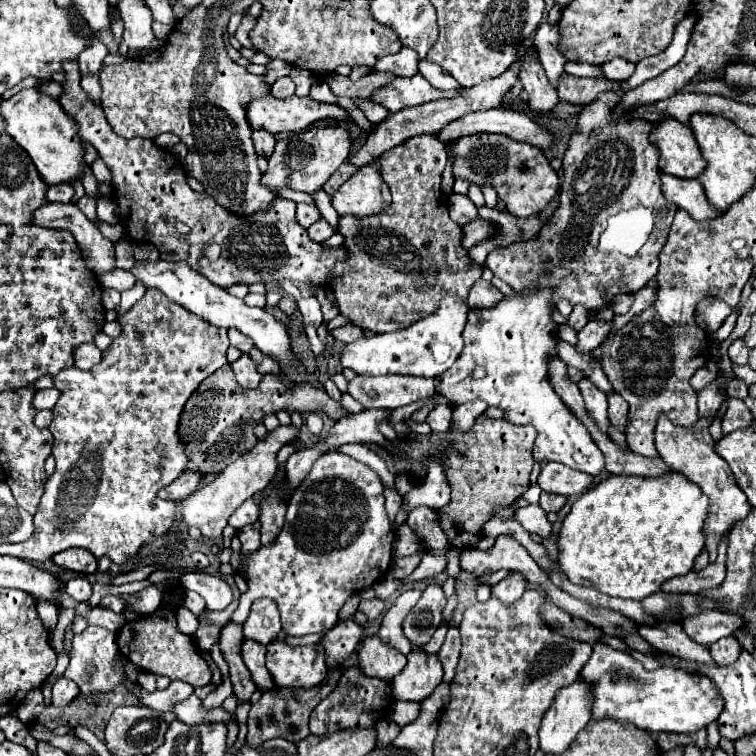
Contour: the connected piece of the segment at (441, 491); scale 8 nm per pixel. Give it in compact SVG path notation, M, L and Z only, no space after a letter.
M434 457L424 483L420 487L412 487L412 491L404 495L404 509L406 509L406 513L410 513L422 505L440 509L440 507L444 507L444 503L448 503L448 499L450 499L448 481L444 479L444 469L440 467L440 457Z

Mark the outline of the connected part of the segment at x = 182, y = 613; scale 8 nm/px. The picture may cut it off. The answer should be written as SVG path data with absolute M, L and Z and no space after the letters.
M180 607L176 611L176 619L178 619L178 629L186 635L194 635L194 631L198 629L198 619L186 607Z

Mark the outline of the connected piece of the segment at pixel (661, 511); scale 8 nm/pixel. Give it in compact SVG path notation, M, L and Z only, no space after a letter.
M668 471L660 477L610 475L588 489L570 509L562 523L558 543L558 563L576 585L594 587L606 595L622 599L646 599L660 591L660 585L676 575L686 575L694 559L704 549L704 519L708 499L682 473Z

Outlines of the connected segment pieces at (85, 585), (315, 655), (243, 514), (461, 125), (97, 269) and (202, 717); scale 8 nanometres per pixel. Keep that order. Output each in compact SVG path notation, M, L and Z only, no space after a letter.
M70 579L66 583L66 591L76 601L88 601L92 597L92 585L86 579Z
M272 641L266 647L266 667L276 679L278 687L304 687L304 689L316 687L316 683L320 683L320 679L324 679L328 671L324 651L320 651L318 647L288 647L284 641Z
M246 499L246 501L232 513L232 517L228 519L228 525L234 527L234 529L240 529L240 527L244 527L244 525L248 525L248 523L254 523L256 519L258 519L258 507L256 507L256 503L254 503L252 499Z
M504 109L466 113L460 119L448 123L438 133L438 141L444 143L472 133L504 133L516 141L526 141L540 149L548 149L552 143L552 133L546 127L534 123L524 113L504 111Z
M44 203L44 207L32 213L32 225L70 231L78 241L88 269L96 275L114 269L114 243L102 237L100 229L74 203Z
M190 695L188 699L184 699L182 703L178 703L174 707L174 713L178 715L180 721L188 723L188 725L196 725L200 721L230 721L230 715L224 709L216 709L216 711L200 711L200 699L196 695Z

